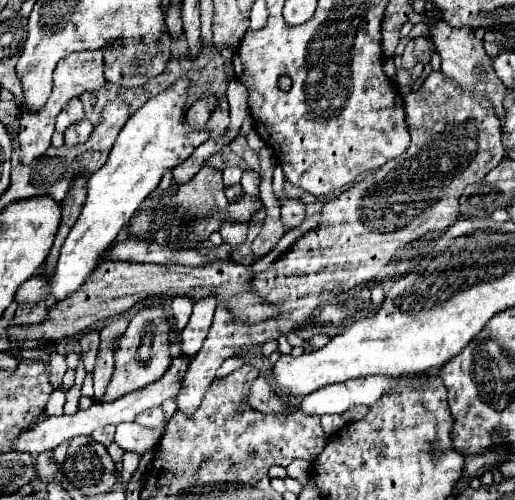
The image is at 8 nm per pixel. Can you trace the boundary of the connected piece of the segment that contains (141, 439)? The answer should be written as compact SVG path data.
M165 413L163 423L153 429L143 427L139 423L119 423L117 433L115 433L115 443L125 451L145 455L157 447L157 443L161 441L161 437L165 433L165 425L169 419L171 419L171 415Z

